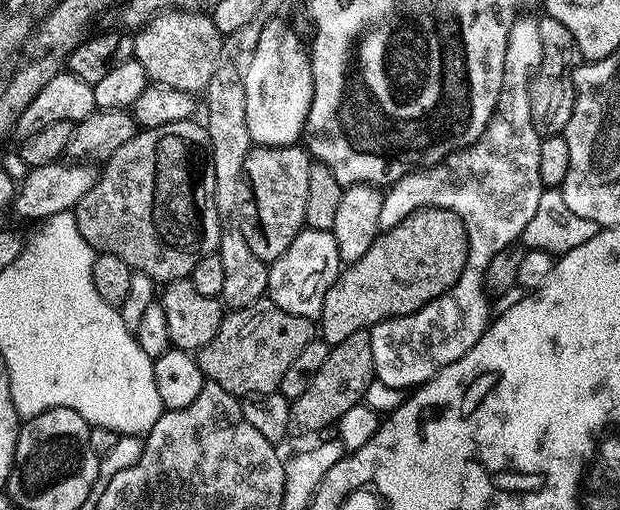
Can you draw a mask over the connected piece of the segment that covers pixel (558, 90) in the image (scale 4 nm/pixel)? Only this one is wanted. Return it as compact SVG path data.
M542 16L539 36L543 43L543 59L529 81L531 123L535 123L535 131L540 137L556 137L564 130L567 119L571 119L573 100L577 94L573 90L573 71L579 64L579 54L571 31L567 31L559 19Z

